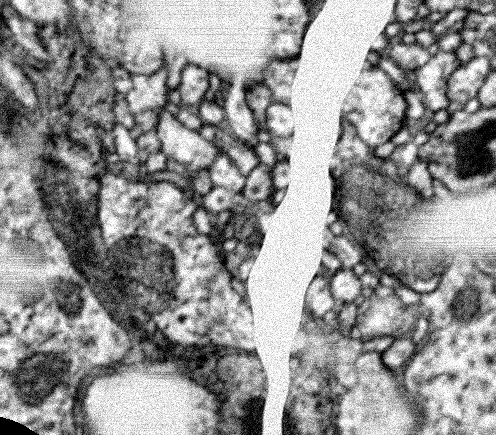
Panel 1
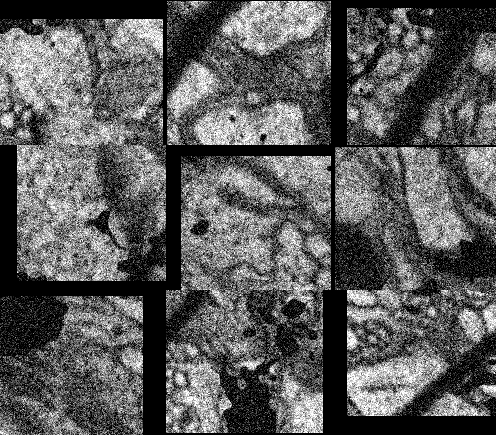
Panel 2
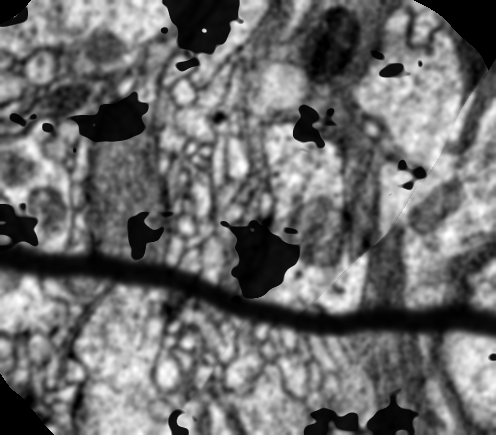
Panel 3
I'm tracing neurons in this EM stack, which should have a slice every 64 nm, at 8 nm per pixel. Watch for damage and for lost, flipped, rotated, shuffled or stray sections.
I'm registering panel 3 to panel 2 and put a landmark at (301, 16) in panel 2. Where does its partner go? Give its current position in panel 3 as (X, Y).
(281, 140)

